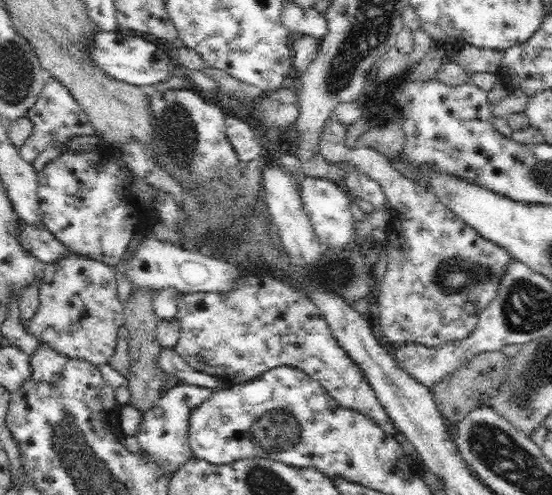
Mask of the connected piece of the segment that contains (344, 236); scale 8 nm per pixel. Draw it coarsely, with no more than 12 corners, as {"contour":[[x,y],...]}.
{"contour":[[305,176],[304,211],[324,246],[356,248],[351,196]]}

